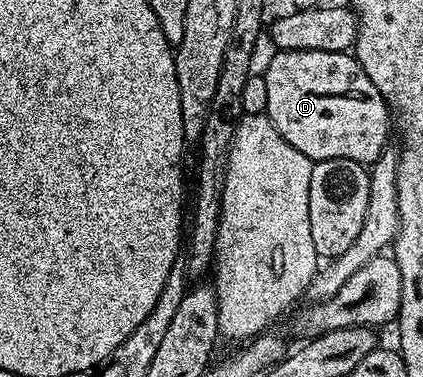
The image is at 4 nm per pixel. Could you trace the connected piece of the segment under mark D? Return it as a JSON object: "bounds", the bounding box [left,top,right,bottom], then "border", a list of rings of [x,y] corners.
{"bounds":[262,50,390,164],"border":[[[276,50],[268,67],[262,70],[266,80],[266,113],[276,131],[302,156],[311,158],[313,163],[322,160],[354,160],[371,164],[389,145],[390,111],[384,103],[382,92],[374,88],[374,80],[366,76],[360,61],[345,52],[306,52],[305,50]]]}

